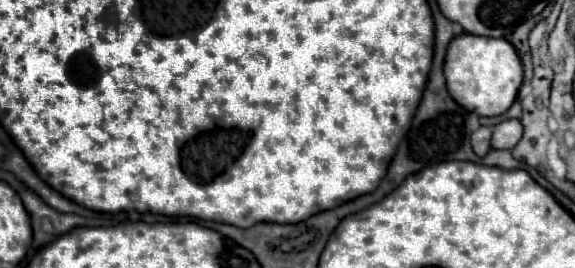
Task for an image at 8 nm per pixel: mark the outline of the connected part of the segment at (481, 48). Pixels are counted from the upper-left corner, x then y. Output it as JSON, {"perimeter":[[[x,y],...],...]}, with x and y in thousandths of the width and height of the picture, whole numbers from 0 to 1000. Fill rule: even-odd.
{"perimeter":[[[807,123],[783,153],[772,228],[772,287],[776,332],[797,392],[842,437],[863,437],[880,422],[897,377],[911,265],[908,228],[887,153]]]}

